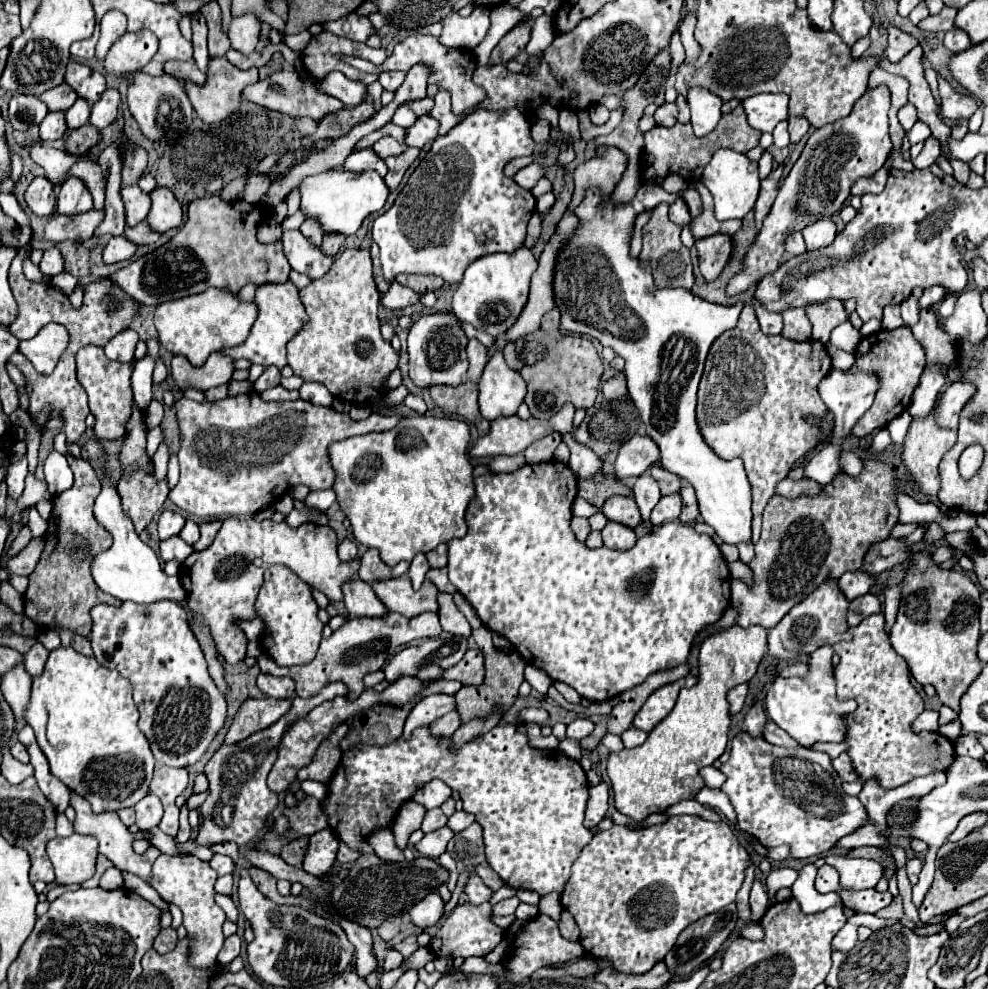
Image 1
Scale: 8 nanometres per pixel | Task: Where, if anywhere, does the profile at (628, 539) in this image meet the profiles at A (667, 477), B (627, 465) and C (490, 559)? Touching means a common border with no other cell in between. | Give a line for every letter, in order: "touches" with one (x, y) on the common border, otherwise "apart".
A: apart
B: apart
C: touches (621, 549)

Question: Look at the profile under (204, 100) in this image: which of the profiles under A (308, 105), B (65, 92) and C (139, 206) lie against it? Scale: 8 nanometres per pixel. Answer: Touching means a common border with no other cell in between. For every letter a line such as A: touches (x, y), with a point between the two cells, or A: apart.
A: touches (246, 88)
B: apart
C: apart

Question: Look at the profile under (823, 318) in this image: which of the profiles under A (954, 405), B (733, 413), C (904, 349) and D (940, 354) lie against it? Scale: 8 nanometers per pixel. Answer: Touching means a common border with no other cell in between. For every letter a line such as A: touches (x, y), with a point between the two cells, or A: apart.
A: apart
B: touches (819, 341)
C: apart
D: apart

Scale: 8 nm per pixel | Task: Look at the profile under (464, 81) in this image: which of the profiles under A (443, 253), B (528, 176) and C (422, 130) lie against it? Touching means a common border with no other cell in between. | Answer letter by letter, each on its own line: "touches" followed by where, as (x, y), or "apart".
A: touches (471, 111)
B: apart
C: apart

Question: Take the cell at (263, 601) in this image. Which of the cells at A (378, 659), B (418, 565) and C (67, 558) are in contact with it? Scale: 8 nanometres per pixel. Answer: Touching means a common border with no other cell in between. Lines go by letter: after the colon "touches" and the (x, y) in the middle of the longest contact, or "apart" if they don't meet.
A: touches (293, 665)
B: apart
C: apart

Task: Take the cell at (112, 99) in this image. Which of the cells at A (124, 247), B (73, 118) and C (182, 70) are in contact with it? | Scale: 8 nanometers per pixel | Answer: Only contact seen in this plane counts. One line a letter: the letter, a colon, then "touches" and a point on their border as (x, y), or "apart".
A: apart
B: touches (89, 113)
C: apart

